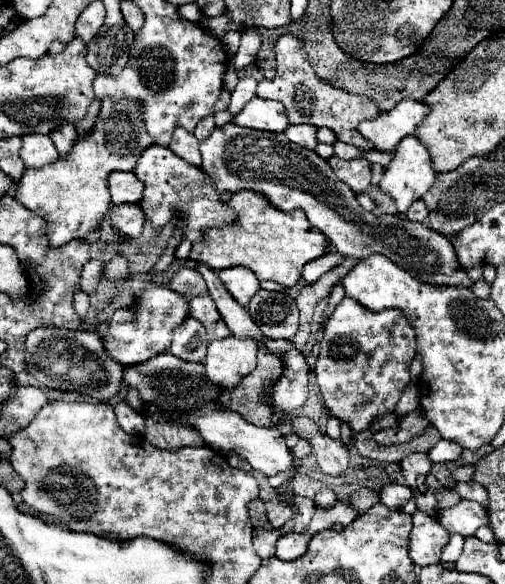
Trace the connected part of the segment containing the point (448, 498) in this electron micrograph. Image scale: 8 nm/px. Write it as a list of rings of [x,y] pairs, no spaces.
[[[444,490],[435,493],[440,509],[450,508],[460,501],[460,496],[454,490]]]

